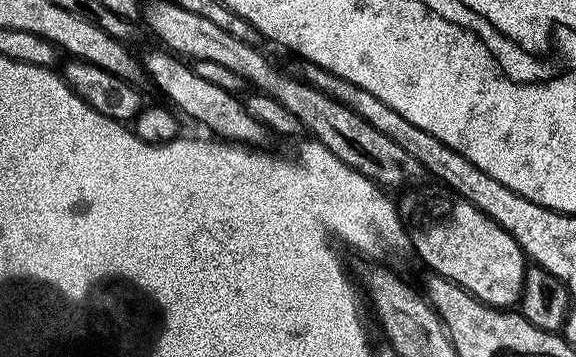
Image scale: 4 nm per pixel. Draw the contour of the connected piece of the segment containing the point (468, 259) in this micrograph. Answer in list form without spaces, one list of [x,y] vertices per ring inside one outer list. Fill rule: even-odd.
[[[447,187],[420,189],[406,209],[406,232],[411,248],[437,277],[450,279],[492,309],[511,310],[524,286],[524,252],[501,225],[494,223],[474,203],[457,197]]]

